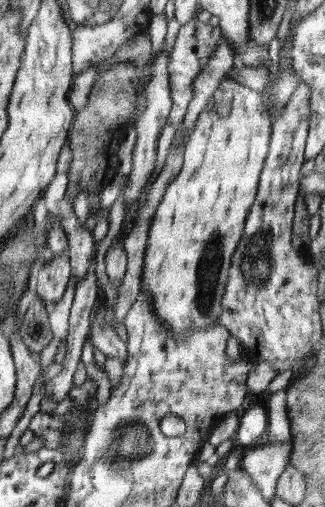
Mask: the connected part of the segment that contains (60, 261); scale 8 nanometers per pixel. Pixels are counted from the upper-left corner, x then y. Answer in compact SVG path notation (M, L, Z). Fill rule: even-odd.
M67 249L53 256L38 272L36 292L50 308L61 301L66 291L72 270L70 265L70 250Z

